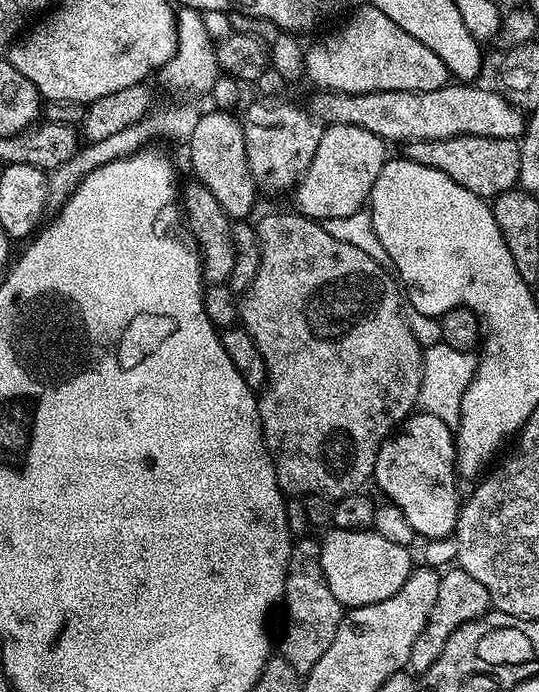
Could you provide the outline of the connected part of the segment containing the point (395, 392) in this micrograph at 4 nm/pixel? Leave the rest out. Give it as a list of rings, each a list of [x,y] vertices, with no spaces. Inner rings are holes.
[[[295,211],[292,212],[272,212],[269,216],[255,221],[260,243],[260,265],[258,274],[254,274],[254,282],[239,297],[239,323],[248,331],[250,338],[254,338],[262,358],[266,358],[268,383],[264,385],[258,396],[260,421],[264,431],[264,445],[272,456],[280,489],[289,497],[303,498],[314,495],[339,498],[347,496],[349,492],[363,489],[365,487],[363,484],[373,479],[378,450],[417,407],[416,399],[422,380],[424,353],[418,338],[414,338],[412,328],[408,325],[405,309],[400,309],[402,292],[393,273],[385,265],[374,262],[370,254],[362,254],[358,246],[350,246],[350,242],[342,242],[334,238],[334,234],[326,234],[323,223],[309,220],[308,217],[299,215]]]

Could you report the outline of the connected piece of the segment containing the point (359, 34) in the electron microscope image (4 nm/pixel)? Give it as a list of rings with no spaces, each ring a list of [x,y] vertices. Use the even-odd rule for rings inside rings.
[[[361,6],[325,44],[305,51],[304,70],[317,89],[334,92],[425,92],[443,88],[450,80],[448,68],[434,50],[410,38],[382,10],[367,6]]]

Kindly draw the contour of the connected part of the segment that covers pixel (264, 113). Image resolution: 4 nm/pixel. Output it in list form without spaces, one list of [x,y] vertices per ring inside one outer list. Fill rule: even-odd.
[[[276,100],[273,104],[247,105],[248,113],[242,116],[246,138],[246,158],[250,162],[252,177],[257,185],[268,192],[295,189],[301,176],[312,164],[322,138],[325,125],[313,118],[307,107]]]

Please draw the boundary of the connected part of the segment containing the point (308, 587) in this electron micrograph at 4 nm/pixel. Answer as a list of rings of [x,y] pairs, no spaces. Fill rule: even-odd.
[[[297,539],[292,546],[282,601],[282,609],[284,608],[285,614],[288,615],[288,625],[284,628],[284,641],[278,644],[279,655],[301,674],[308,673],[314,662],[318,662],[318,658],[326,654],[330,642],[334,642],[334,634],[338,634],[342,615],[342,607],[327,585],[326,576],[320,565],[321,541],[310,539]]]

